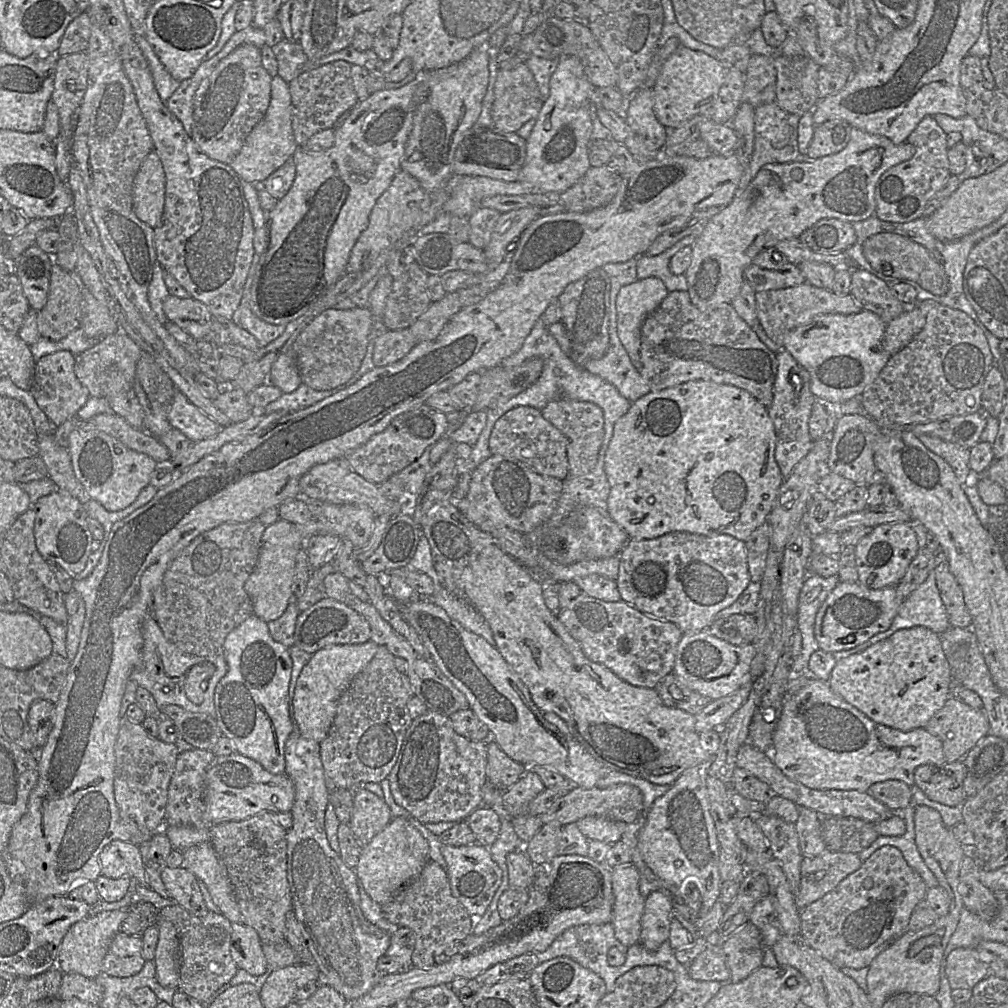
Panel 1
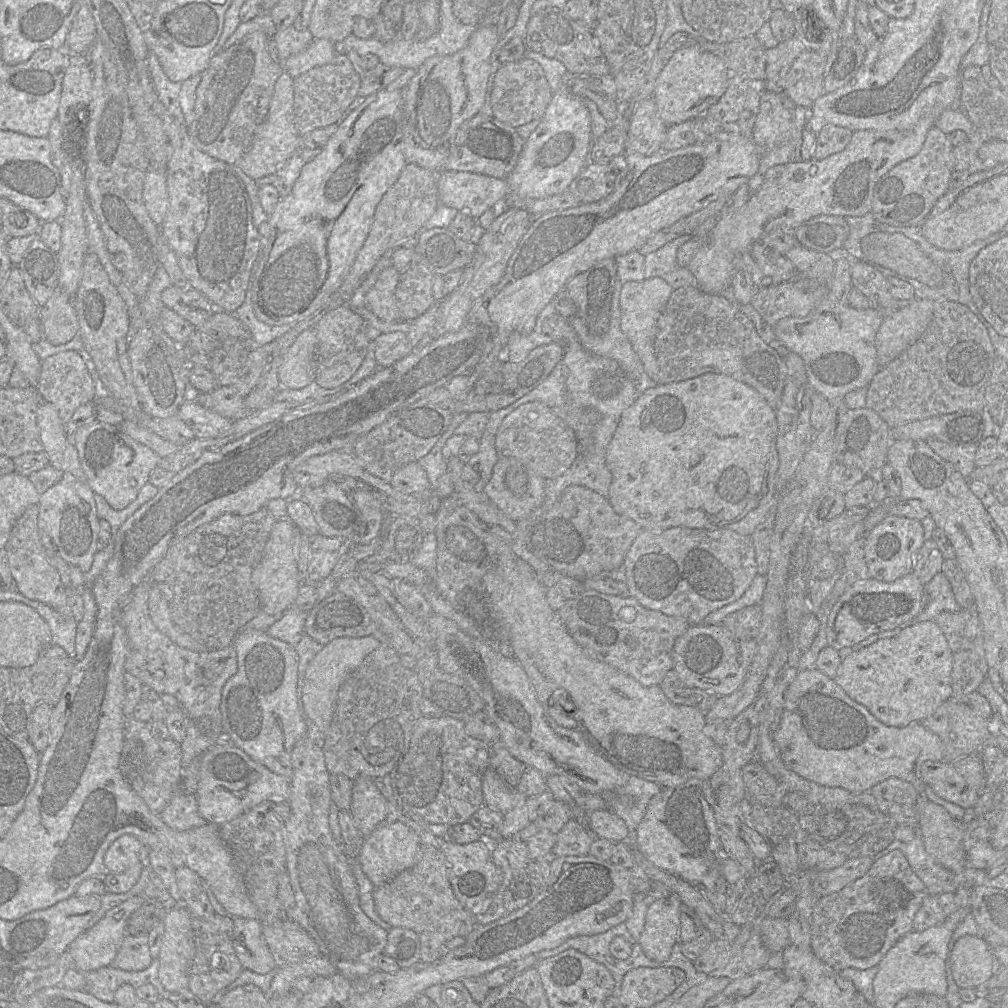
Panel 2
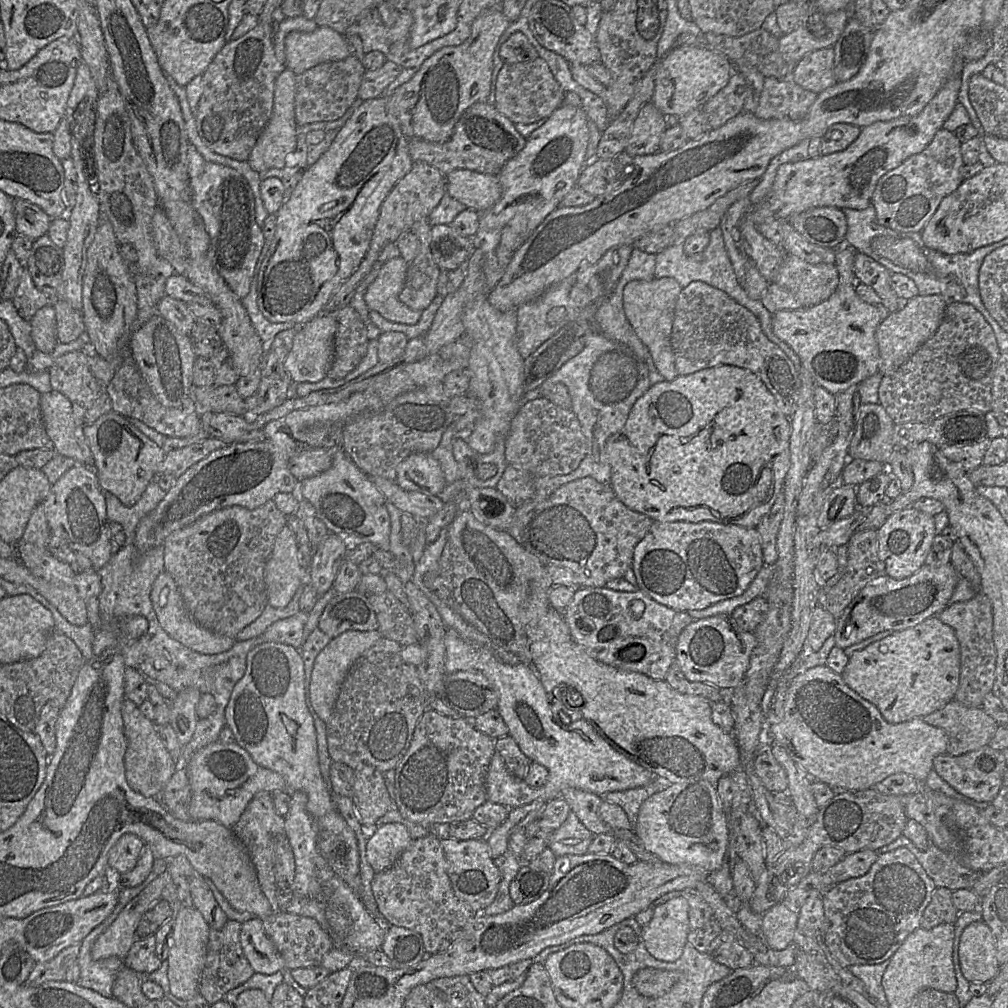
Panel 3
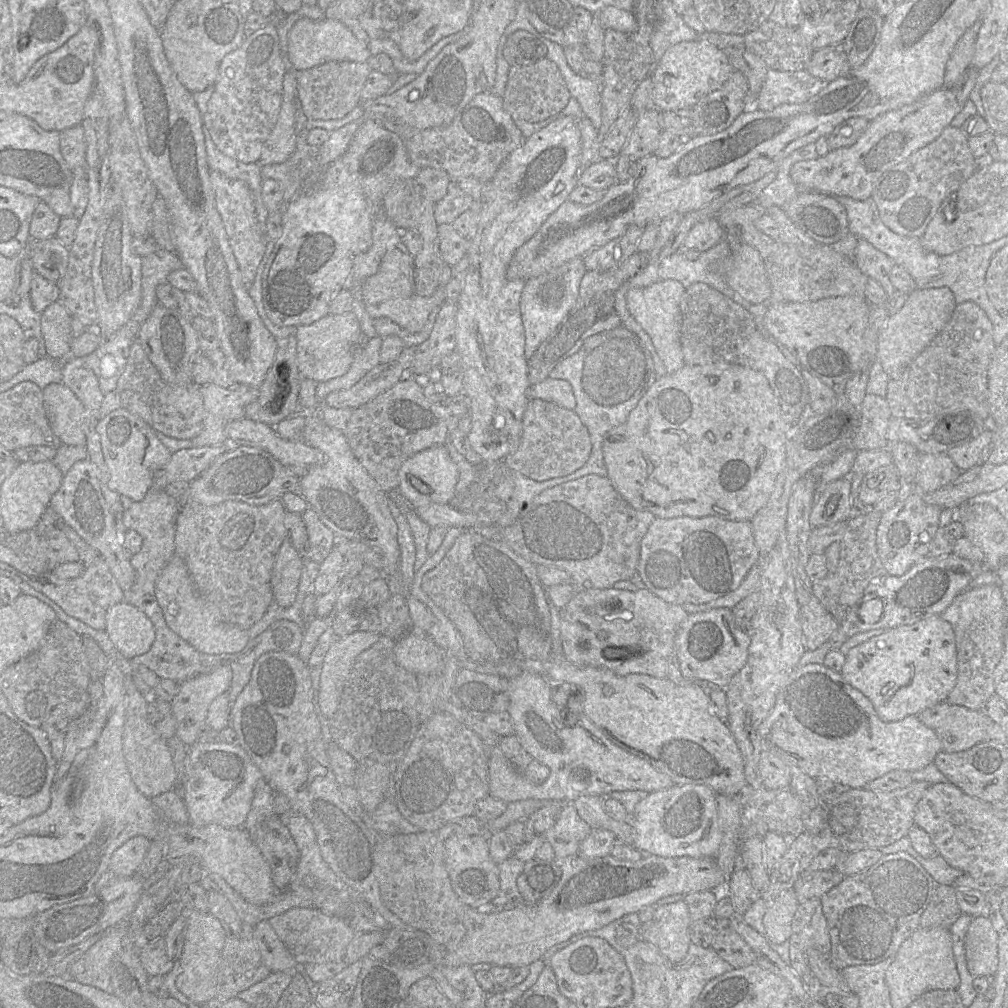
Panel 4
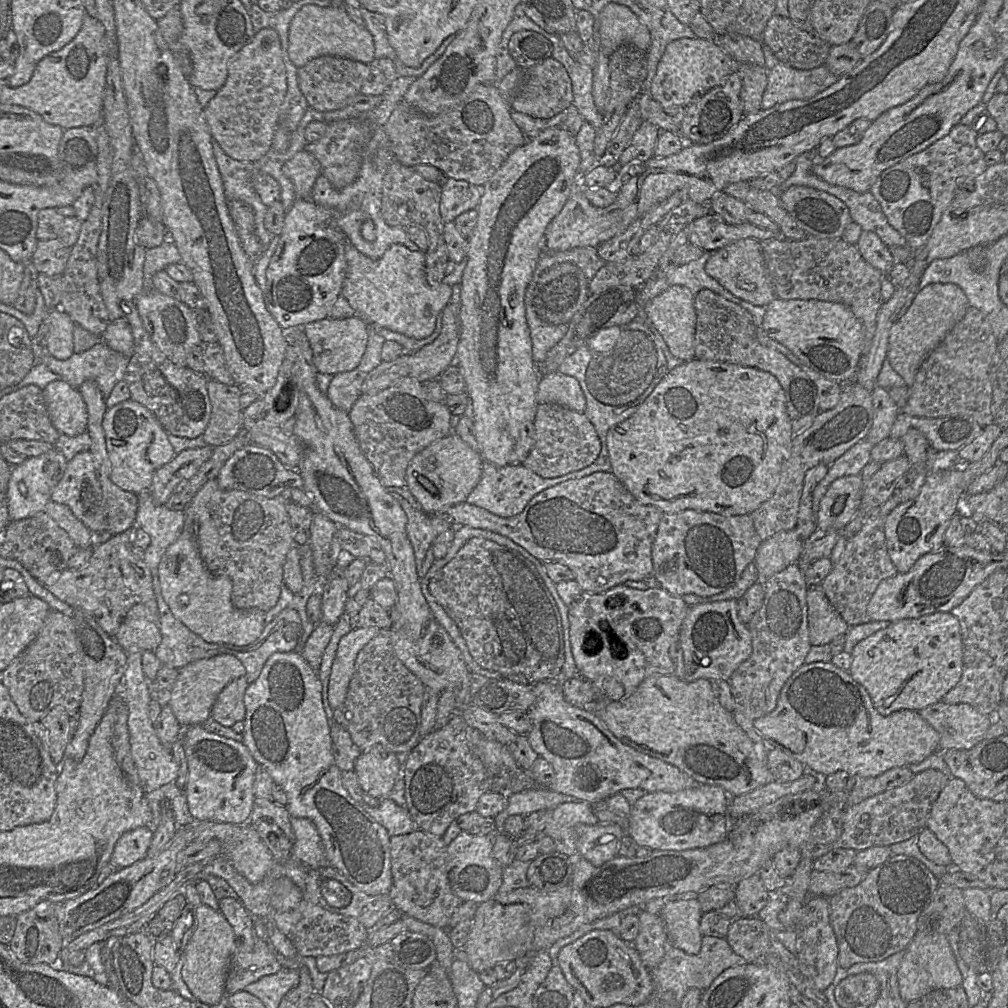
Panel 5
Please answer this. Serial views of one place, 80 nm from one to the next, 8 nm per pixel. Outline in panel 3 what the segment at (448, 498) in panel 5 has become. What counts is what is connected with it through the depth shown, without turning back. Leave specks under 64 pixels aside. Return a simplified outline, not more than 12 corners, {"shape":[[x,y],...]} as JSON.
{"shape":[[414,453],[397,467],[405,491],[438,496],[447,485],[431,453]]}

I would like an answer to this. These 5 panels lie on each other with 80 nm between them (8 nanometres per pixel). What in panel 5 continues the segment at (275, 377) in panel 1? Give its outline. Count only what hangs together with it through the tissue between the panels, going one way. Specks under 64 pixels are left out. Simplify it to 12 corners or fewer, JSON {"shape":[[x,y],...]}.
{"shape":[[357,314],[303,325],[318,373],[353,370],[368,324]]}

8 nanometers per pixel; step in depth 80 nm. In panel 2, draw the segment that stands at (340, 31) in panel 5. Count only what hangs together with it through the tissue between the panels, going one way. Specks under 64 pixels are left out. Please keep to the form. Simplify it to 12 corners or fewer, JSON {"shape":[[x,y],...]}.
{"shape":[[313,39],[306,50],[285,61],[294,79],[336,56],[335,43]]}

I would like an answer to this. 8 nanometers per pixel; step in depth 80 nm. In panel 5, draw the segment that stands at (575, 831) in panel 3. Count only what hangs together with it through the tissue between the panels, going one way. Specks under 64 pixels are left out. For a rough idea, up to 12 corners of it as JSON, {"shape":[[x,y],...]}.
{"shape":[[590,802],[551,809],[543,833],[556,851],[577,853],[576,825],[596,823]]}

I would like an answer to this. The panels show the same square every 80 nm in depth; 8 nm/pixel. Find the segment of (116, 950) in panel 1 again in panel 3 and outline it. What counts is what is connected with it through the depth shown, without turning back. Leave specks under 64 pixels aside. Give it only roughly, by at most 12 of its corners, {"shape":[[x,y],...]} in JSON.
{"shape":[[154,935],[136,939],[123,959],[141,975],[154,972],[162,961]]}

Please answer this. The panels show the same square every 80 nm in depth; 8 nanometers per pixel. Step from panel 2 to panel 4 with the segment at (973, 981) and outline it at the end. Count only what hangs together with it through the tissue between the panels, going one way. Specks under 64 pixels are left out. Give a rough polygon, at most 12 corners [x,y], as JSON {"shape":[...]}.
{"shape":[[987,916],[973,918],[965,936],[968,971],[992,978],[998,935]]}

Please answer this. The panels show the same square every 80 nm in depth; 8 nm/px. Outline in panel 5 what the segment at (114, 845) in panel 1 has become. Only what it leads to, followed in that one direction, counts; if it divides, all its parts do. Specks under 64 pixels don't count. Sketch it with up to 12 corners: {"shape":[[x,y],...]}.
{"shape":[[154,831],[123,833],[110,862],[125,868],[147,855]]}

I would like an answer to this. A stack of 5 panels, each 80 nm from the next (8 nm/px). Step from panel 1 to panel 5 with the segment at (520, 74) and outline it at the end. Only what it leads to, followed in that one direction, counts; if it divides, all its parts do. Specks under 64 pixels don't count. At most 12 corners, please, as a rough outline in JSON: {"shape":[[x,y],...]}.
{"shape":[[548,57],[525,70],[510,108],[546,119],[572,102],[571,80]]}

